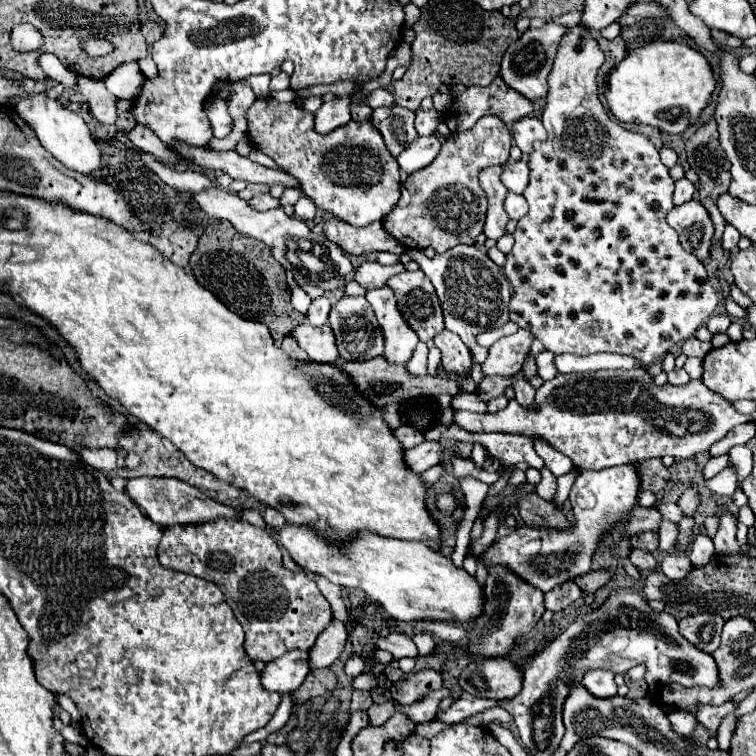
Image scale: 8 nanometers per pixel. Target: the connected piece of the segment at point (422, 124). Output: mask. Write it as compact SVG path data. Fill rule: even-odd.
M436 109L432 111L416 111L416 131L420 135L434 135L436 127L440 123L440 113Z

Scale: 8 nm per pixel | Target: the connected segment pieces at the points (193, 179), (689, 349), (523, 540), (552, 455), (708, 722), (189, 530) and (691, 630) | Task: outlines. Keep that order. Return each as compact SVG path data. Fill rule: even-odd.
M140 153L138 157L140 157L140 161L144 165L148 165L150 171L154 171L166 185L174 187L176 191L194 193L194 191L204 191L208 187L214 187L214 181L208 179L206 175L202 175L202 173L196 173L196 171L178 171L178 169L172 169L172 167L164 167L160 161L156 161L148 153Z
M692 337L684 343L682 353L688 355L688 357L696 355L698 358L704 358L710 349L712 349L712 344L710 342L701 342L696 337Z
M618 465L618 467L608 467L608 469L600 469L600 471L582 471L570 491L570 503L572 503L572 511L574 511L574 521L576 525L572 525L568 531L558 531L558 529L532 529L532 527L520 527L516 531L512 531L506 537L498 537L480 557L484 561L484 567L490 571L494 565L502 565L508 567L508 571L512 571L514 575L518 575L522 581L530 583L532 587L540 589L540 591L550 591L560 583L566 583L570 577L576 575L584 575L590 571L592 565L592 555L598 547L600 537L604 535L606 529L610 529L612 525L620 523L622 517L630 515L632 507L638 503L638 491L640 491L640 477L636 471L636 465Z
M536 439L534 449L544 459L546 467L552 471L554 477L560 477L560 475L564 475L572 469L572 461L566 455L560 455L558 451L552 451L552 447L548 447L548 443L540 443L540 439Z
M728 701L728 703L724 703L724 705L720 705L720 707L700 705L696 718L698 722L702 723L707 729L710 738L717 737L718 727L720 727L722 719L724 719L728 713L732 713L736 707L738 707L736 701Z
M216 519L204 525L172 525L164 529L164 537L158 547L158 561L166 569L176 569L182 573L192 573L206 581L220 585L228 605L232 607L238 623L244 627L244 651L250 661L272 661L282 657L292 649L310 651L316 637L332 621L330 603L324 599L314 579L302 571L288 571L282 565L282 553L278 545L264 533L264 529L254 527L242 519Z
M714 613L688 615L678 621L680 635L706 653L714 653L718 649L722 627L724 627L724 619Z

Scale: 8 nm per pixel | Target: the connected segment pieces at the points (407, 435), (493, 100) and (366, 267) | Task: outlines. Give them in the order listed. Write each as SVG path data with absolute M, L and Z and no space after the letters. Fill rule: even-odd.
M404 423L404 425L400 425L398 429L394 429L392 433L394 433L394 437L400 441L402 449L410 449L410 447L420 445L420 443L424 441L422 431L418 431L418 429L414 429L414 427L406 425L406 423Z
M496 77L488 87L466 87L466 91L458 97L454 97L452 105L448 107L448 111L444 113L442 121L448 125L448 129L452 133L462 133L468 131L476 125L478 119L482 119L484 115L496 115L500 117L506 125L530 115L534 111L534 103L528 97L522 97L518 91L512 91L512 87L508 87L504 83L504 79Z
M362 261L362 265L356 269L354 281L364 289L380 289L392 275L398 275L400 271L404 271L404 265L384 267L378 261Z

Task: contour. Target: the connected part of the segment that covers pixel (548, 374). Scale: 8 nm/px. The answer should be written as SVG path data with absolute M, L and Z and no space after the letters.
M542 351L540 355L536 355L536 361L538 361L538 375L544 379L544 381L550 381L558 375L554 363L552 363L554 355L550 351Z

